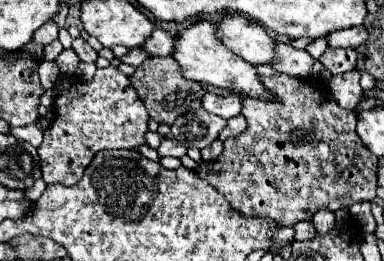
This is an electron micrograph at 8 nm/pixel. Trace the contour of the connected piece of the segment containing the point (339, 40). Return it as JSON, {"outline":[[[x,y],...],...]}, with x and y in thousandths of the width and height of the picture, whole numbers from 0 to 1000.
{"outline":[[[909,103],[909,119],[867,119],[867,134],[852,134],[857,180],[935,180],[956,149],[956,111],[940,103]]]}

